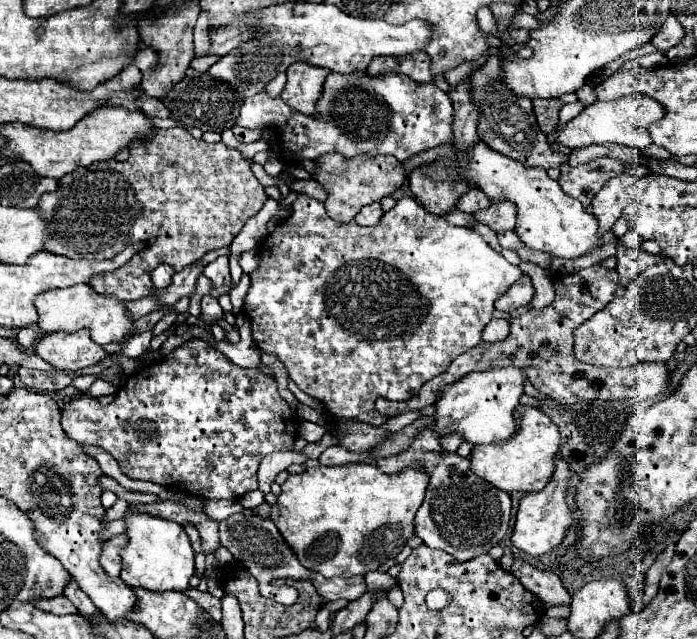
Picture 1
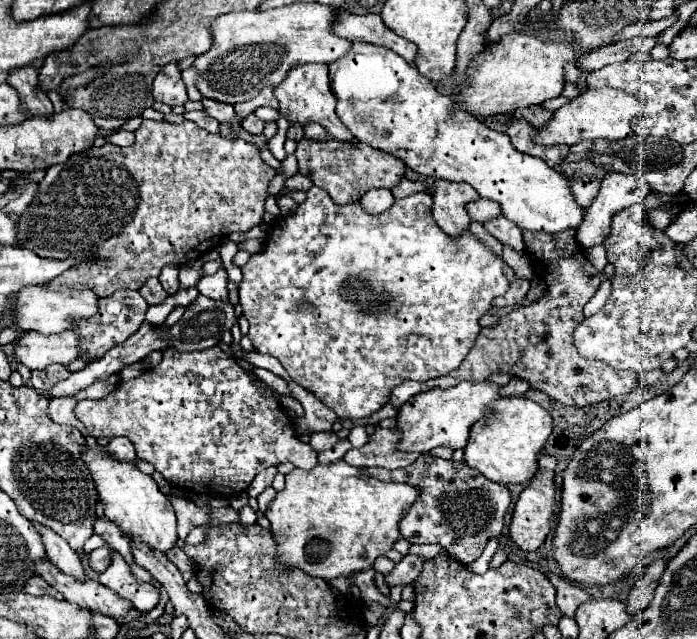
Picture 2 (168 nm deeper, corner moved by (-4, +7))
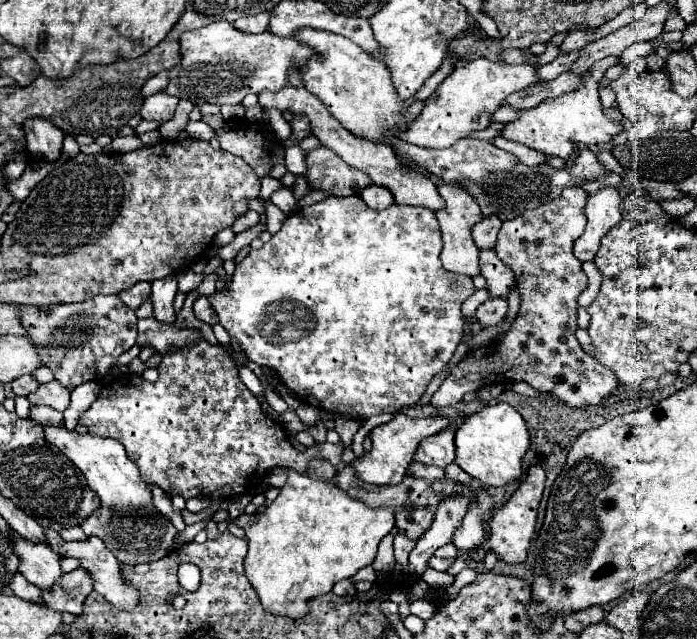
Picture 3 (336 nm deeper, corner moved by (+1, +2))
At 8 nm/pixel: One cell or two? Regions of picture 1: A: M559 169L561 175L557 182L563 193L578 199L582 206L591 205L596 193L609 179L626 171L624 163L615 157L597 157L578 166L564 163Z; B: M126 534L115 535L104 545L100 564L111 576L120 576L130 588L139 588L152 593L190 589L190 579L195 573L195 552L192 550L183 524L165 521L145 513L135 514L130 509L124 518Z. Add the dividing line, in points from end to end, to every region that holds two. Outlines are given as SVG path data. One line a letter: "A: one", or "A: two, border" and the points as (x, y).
A: one
B: two, border (125, 534), (127, 542), (120, 553), (121, 570), (119, 575)

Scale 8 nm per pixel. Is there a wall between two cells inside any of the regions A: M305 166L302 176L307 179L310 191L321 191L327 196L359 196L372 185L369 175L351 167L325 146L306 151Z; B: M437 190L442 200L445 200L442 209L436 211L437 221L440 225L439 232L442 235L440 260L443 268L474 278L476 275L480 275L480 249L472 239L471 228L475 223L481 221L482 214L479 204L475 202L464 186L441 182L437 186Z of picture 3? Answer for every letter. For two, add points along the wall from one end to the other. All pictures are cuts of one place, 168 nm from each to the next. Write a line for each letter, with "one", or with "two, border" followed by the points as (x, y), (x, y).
A: one
B: one

